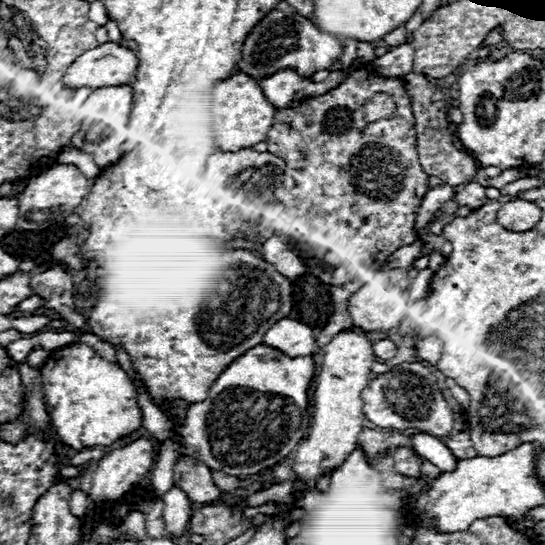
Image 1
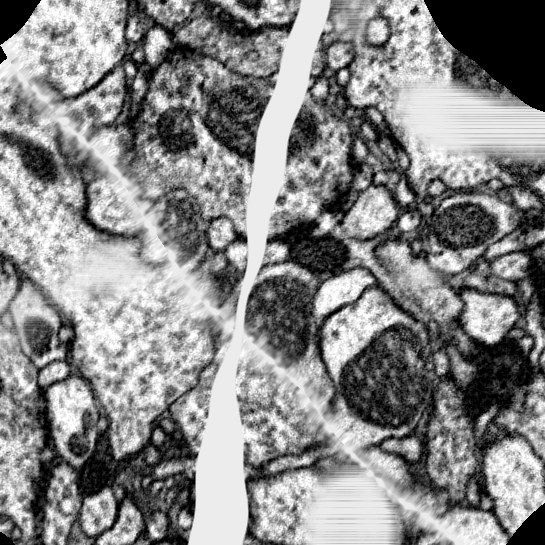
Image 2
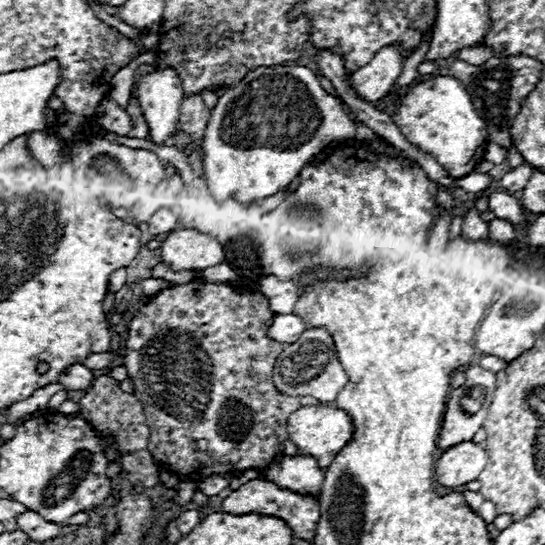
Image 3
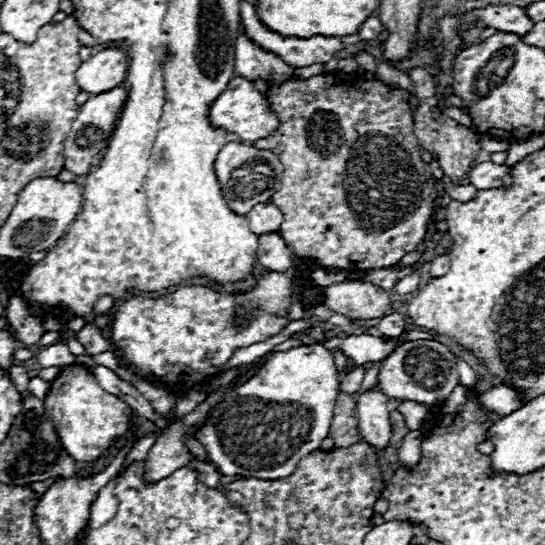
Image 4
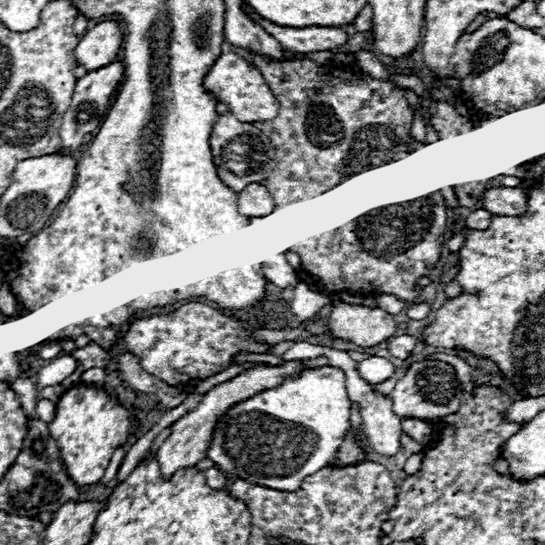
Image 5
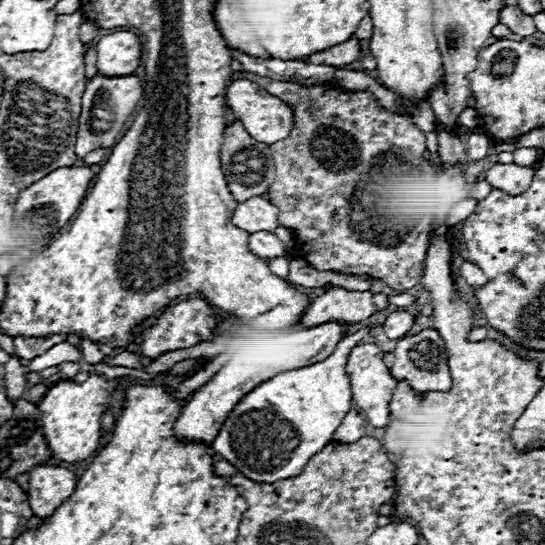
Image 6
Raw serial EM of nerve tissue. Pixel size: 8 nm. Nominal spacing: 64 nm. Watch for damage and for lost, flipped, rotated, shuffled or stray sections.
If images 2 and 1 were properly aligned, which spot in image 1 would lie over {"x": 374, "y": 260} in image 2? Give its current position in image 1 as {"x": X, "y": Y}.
{"x": 338, "y": 344}

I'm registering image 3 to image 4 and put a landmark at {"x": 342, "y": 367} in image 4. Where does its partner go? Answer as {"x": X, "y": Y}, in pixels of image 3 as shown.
{"x": 193, "y": 180}

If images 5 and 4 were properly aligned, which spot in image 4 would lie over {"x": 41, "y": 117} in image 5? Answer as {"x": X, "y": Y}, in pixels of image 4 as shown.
{"x": 48, "y": 135}

